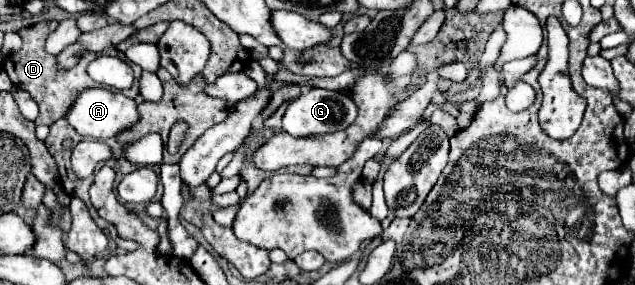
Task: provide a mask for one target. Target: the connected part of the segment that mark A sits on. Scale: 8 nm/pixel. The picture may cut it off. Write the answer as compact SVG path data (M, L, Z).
M87 88L77 94L75 102L67 108L65 120L83 136L93 140L107 140L121 132L123 128L129 128L133 122L137 122L137 106L131 98L123 96L121 92L111 92L105 88Z

